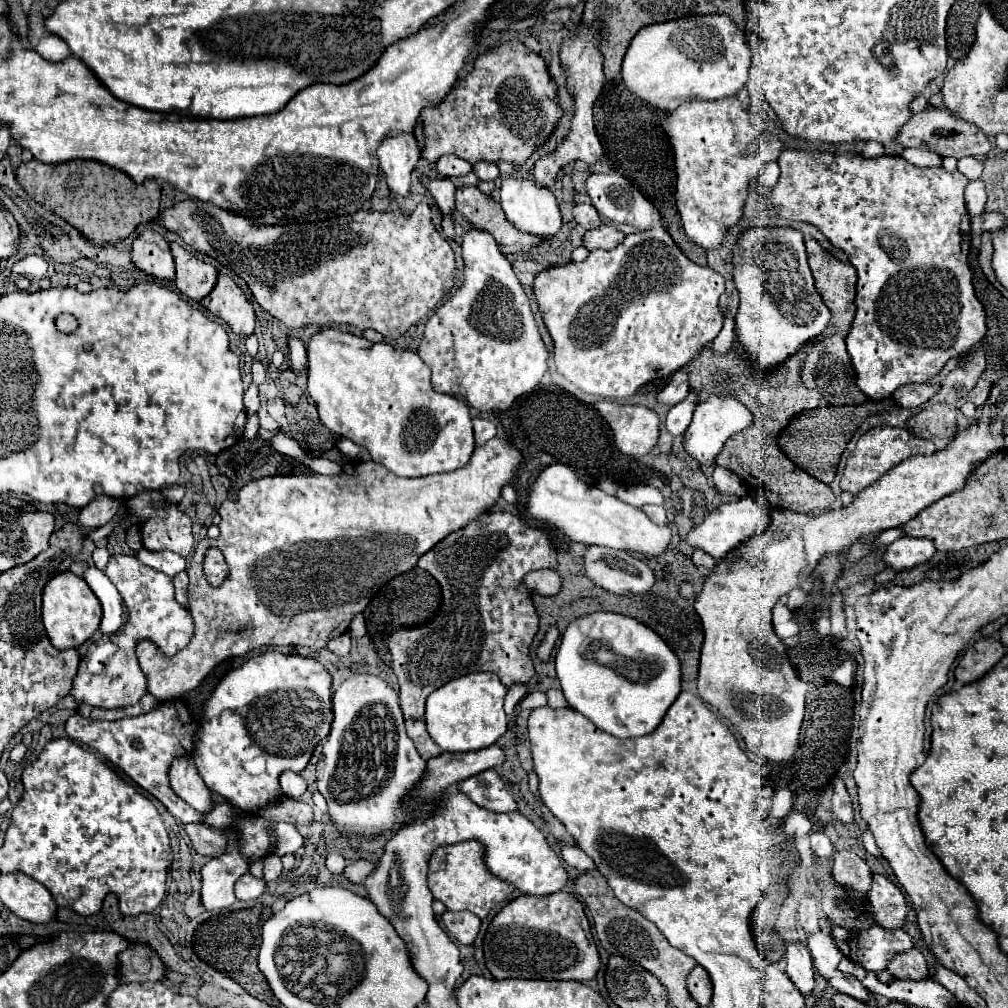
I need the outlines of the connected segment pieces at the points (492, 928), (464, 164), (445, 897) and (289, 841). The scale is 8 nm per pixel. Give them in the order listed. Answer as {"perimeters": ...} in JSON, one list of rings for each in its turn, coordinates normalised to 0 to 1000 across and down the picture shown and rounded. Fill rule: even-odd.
{"perimeters":[[[[563,885],[515,889],[485,917],[479,933],[481,956],[489,970],[523,972],[588,972],[596,952],[576,895]]],[[[438,155],[432,165],[439,175],[459,175],[467,169],[467,163],[455,155]]],[[[473,833],[436,839],[426,853],[424,873],[426,873],[426,883],[430,885],[430,891],[438,893],[443,899],[443,903],[449,903],[449,905],[465,903],[477,913],[483,911],[489,899],[505,891],[513,883],[505,875],[499,875],[497,871],[487,867],[487,863],[481,859],[481,839]]],[[[275,817],[273,825],[275,825],[277,833],[275,833],[275,839],[273,839],[271,847],[275,847],[275,849],[281,849],[285,845],[293,847],[293,845],[297,845],[303,839],[303,831],[289,817]]]]}

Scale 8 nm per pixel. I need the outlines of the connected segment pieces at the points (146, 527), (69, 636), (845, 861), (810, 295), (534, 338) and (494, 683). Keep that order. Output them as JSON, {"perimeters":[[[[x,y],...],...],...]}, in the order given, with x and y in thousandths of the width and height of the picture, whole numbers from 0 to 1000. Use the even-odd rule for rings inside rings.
{"perimeters":[[[[142,488],[134,494],[126,496],[126,504],[142,514],[142,540],[146,546],[170,546],[182,554],[191,550],[191,532],[189,532],[189,516],[182,508],[178,508],[172,500],[164,500],[160,488]]],[[[64,567],[51,573],[43,583],[42,616],[45,627],[55,643],[78,643],[98,623],[100,599],[80,571]]],[[[830,843],[826,847],[826,867],[832,875],[860,885],[864,877],[864,863],[860,855],[844,843]]],[[[745,224],[735,230],[727,242],[727,278],[733,288],[733,308],[729,313],[731,319],[731,339],[737,345],[741,357],[753,367],[765,367],[785,351],[789,351],[803,335],[813,333],[822,319],[822,306],[816,302],[814,294],[807,284],[807,274],[801,262],[797,232],[789,226],[779,224]],[[763,288],[773,290],[773,300],[763,292]]],[[[467,224],[459,230],[457,246],[461,280],[422,321],[422,335],[414,351],[428,365],[432,389],[457,395],[475,409],[503,407],[515,393],[537,379],[545,351],[535,333],[525,298],[491,236]]],[[[469,667],[443,677],[424,692],[422,716],[428,734],[439,746],[471,746],[485,742],[503,726],[503,712],[499,706],[503,683],[487,667]]]]}

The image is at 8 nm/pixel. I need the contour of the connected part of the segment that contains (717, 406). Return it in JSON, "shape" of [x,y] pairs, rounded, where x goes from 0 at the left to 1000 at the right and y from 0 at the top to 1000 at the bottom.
{"shape":[[[705,393],[701,399],[697,399],[689,405],[688,419],[684,421],[684,425],[678,431],[678,444],[693,462],[709,464],[711,462],[709,454],[715,450],[721,435],[731,431],[731,427],[739,427],[741,423],[745,423],[745,419],[747,419],[745,409],[735,399],[731,399],[729,395]]]}

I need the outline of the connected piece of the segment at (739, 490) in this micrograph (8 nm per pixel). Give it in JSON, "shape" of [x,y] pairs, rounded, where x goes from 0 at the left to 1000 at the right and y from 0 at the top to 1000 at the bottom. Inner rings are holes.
{"shape":[[[709,464],[707,468],[707,478],[709,478],[709,484],[717,490],[729,490],[729,492],[739,492],[739,482],[735,478],[733,472],[725,470],[723,466],[719,464]]]}

